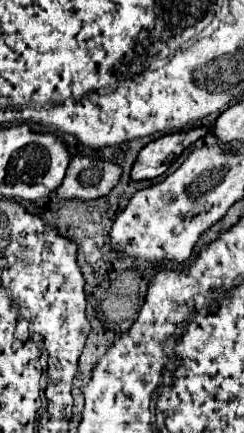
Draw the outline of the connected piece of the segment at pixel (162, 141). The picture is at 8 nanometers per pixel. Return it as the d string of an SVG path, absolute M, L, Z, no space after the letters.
M198 126L198 128L190 128L186 132L176 132L176 134L168 134L168 136L160 136L156 140L152 140L150 144L146 144L140 150L136 164L132 166L132 178L134 180L158 178L160 174L164 174L170 168L170 164L188 146L192 146L196 140L200 140L208 132L210 132L210 128Z

